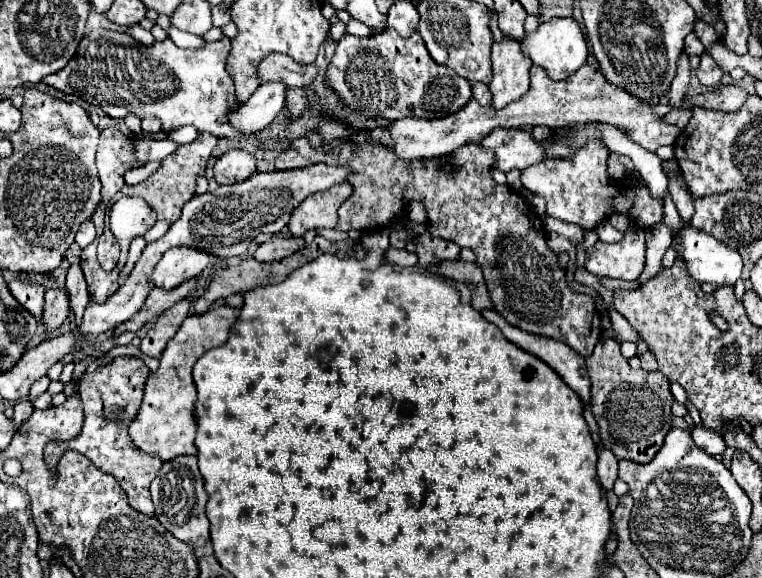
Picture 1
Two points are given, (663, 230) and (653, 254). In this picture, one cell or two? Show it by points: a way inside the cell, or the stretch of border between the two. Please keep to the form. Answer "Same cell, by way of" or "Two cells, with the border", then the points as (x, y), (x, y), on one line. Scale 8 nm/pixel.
Same cell, by way of (657, 242)

